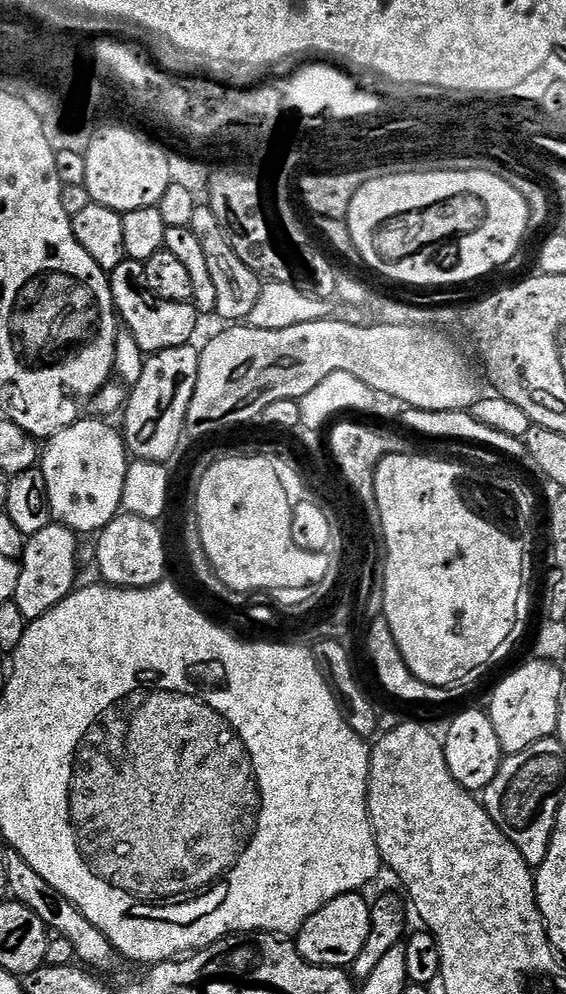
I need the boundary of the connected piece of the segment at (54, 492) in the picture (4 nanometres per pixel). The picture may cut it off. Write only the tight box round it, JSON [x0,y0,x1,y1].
[38,418,130,534]

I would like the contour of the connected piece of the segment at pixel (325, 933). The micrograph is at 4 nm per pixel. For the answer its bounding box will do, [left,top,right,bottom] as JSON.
[294,892,371,969]

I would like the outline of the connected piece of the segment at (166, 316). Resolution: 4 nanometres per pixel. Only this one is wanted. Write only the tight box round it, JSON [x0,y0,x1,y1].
[110,258,198,354]

